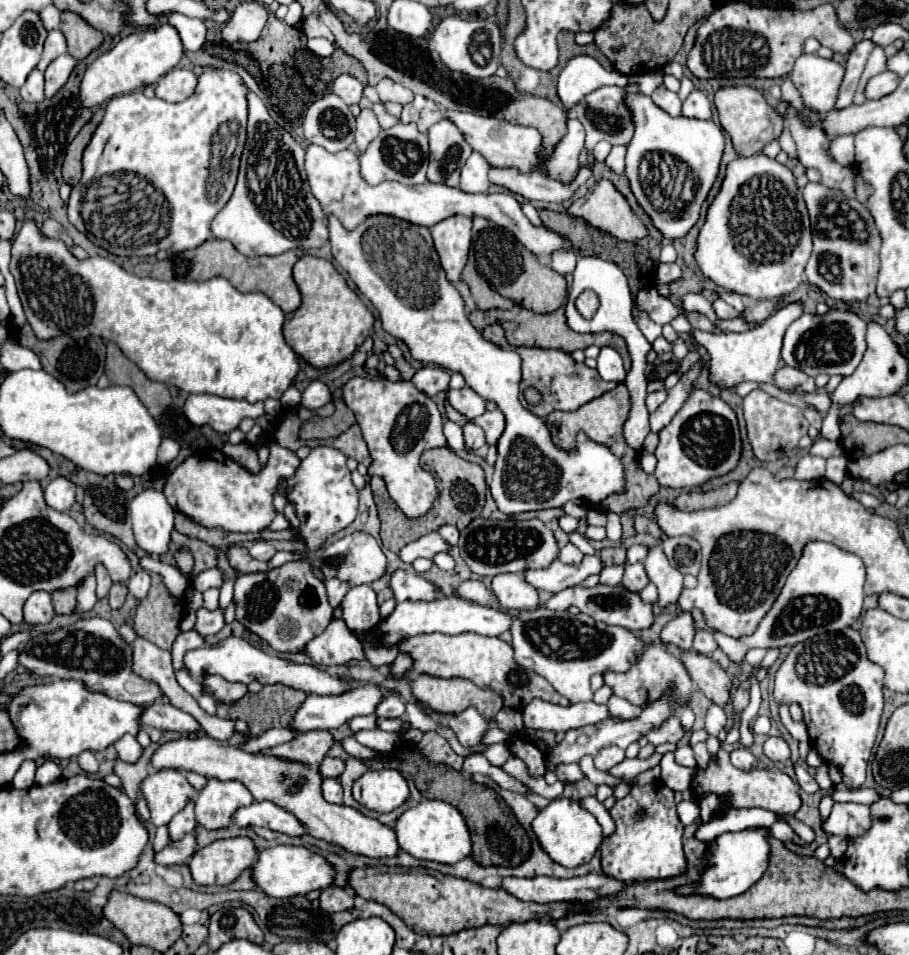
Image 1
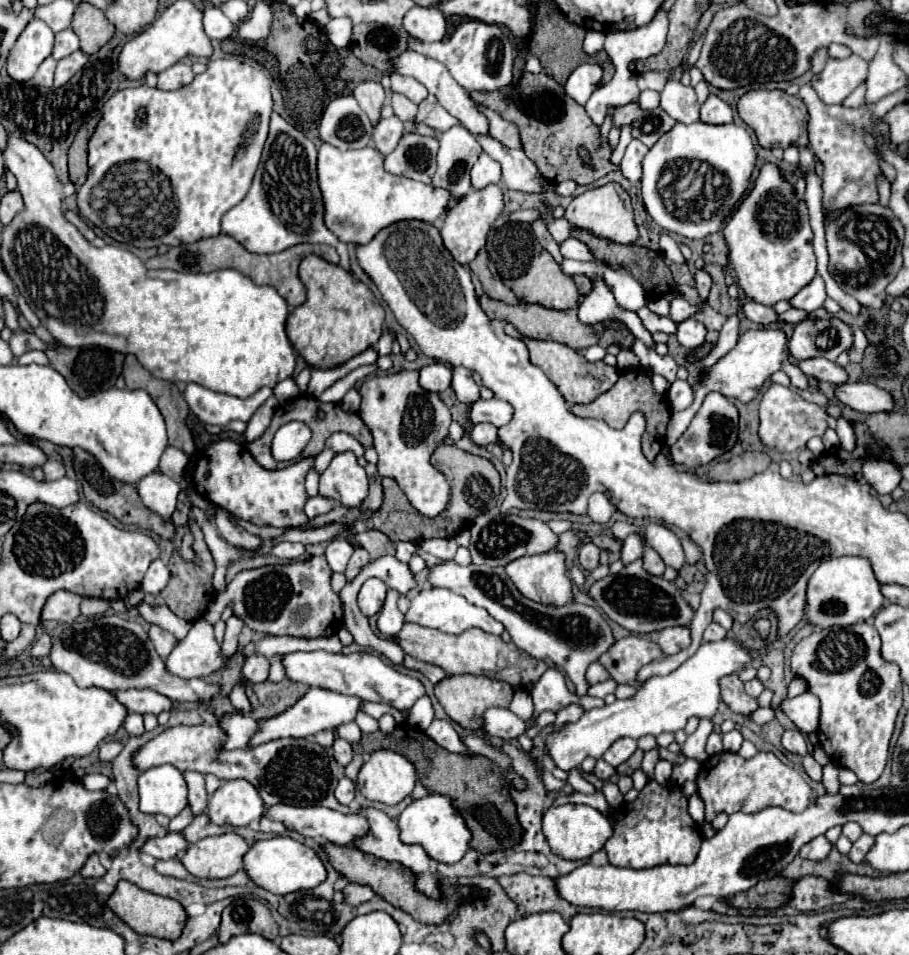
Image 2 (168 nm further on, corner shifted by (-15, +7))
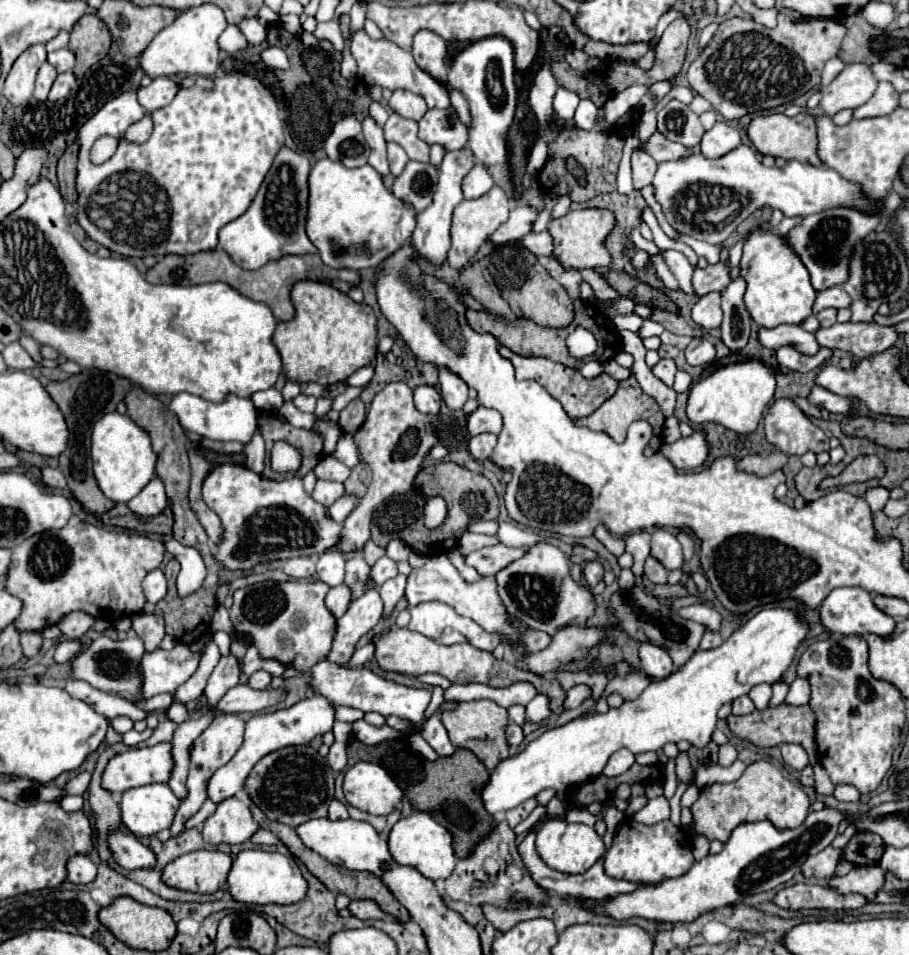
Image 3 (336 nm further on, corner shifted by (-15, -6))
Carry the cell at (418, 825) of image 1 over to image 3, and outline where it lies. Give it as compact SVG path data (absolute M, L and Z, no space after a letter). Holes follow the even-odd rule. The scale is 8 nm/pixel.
M413 811L409 817L399 819L389 833L387 845L395 863L405 865L405 867L415 867L423 877L431 881L447 879L453 873L455 863L457 863L451 835L429 813L423 813L423 811Z

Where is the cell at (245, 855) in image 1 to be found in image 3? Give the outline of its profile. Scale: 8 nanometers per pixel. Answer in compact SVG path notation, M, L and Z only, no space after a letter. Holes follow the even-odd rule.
M193 851L167 863L161 871L165 885L193 891L193 893L215 893L225 885L231 869L231 855L221 851Z

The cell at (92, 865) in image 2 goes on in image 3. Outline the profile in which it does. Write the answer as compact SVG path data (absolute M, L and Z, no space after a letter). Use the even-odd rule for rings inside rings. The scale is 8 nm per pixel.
M73 855L67 861L67 879L71 883L91 883L95 879L97 865L87 855Z

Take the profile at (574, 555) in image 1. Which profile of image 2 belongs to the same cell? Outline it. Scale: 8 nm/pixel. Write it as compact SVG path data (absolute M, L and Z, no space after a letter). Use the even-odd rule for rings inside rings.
M583 542L579 546L579 564L585 570L593 570L599 564L599 548L593 542Z

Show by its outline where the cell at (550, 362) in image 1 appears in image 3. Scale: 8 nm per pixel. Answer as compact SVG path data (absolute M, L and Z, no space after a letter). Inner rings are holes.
M499 347L499 355L513 363L517 379L533 379L539 385L543 385L549 391L549 395L563 405L565 413L571 419L581 419L581 417L591 415L603 401L607 401L617 391L617 381L611 379L607 373L601 373L595 379L585 379L577 369L559 365L559 363L545 359L545 357L521 357L521 355L515 355L513 351L505 349L505 347Z

